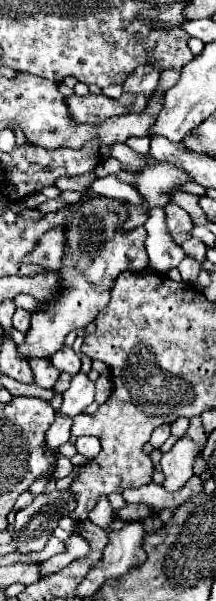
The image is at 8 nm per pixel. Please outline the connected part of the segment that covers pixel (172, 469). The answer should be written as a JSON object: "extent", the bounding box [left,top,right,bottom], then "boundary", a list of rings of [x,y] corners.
{"extent":[160,437,200,491],"boundary":[[[182,437],[168,453],[162,455],[162,459],[160,459],[160,467],[164,473],[162,487],[166,491],[182,489],[186,485],[186,481],[194,475],[192,463],[194,463],[194,457],[198,451],[200,451],[200,447],[196,443],[192,443],[188,437]]]}

